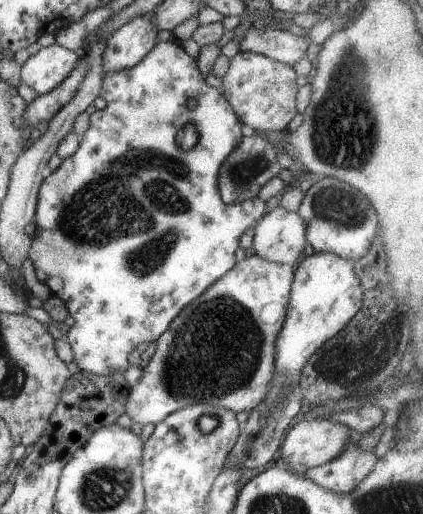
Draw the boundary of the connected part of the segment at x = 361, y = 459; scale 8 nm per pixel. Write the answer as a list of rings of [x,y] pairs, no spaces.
[[[354,434],[346,443],[346,449],[336,455],[336,459],[308,469],[304,476],[327,491],[334,491],[340,495],[352,491],[366,475],[370,475],[378,461],[375,449],[364,451],[362,447],[358,447],[358,436]]]

